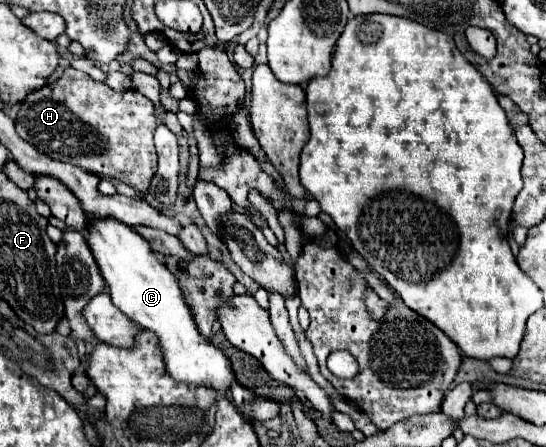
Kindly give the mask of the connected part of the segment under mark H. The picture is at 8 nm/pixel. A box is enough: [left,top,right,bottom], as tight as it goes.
[16,68,158,192]

